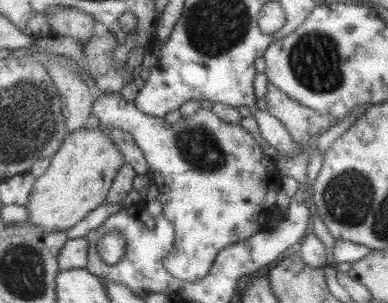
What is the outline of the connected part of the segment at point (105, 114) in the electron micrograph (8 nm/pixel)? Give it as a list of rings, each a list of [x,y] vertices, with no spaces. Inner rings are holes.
[[[100,93],[93,100],[93,105],[91,108],[91,115],[93,115],[100,123],[102,127],[113,127],[124,130],[128,132],[136,142],[137,146],[140,148],[146,163],[148,164],[147,176],[149,177],[149,184],[154,184],[157,190],[156,199],[160,202],[162,206],[163,217],[169,220],[171,225],[174,228],[174,239],[173,245],[171,245],[168,254],[162,260],[163,268],[167,270],[171,276],[179,278],[179,280],[193,282],[203,278],[207,271],[209,270],[213,260],[216,258],[216,255],[225,248],[225,246],[232,245],[233,243],[239,242],[244,238],[249,238],[251,235],[259,231],[269,230],[270,221],[273,219],[276,213],[279,213],[278,207],[275,204],[275,196],[280,190],[280,174],[277,170],[275,159],[271,158],[268,155],[263,154],[259,144],[251,137],[251,134],[245,131],[239,123],[229,124],[220,120],[209,110],[205,108],[199,108],[192,116],[188,118],[180,118],[174,124],[165,124],[164,120],[161,118],[155,118],[153,116],[148,116],[147,114],[142,114],[132,102],[127,102],[123,100],[123,97],[119,93],[115,94],[105,94]]]

